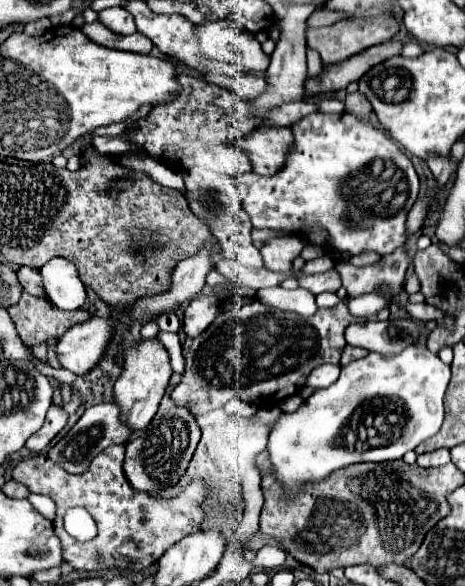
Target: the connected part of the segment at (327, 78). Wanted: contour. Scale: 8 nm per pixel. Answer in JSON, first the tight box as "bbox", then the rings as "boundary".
{"bbox":[306,40,402,98],"boundary":[[[390,40],[390,42],[384,42],[382,46],[374,46],[370,50],[358,52],[358,54],[346,58],[344,62],[324,66],[318,76],[306,80],[306,98],[314,98],[314,96],[320,96],[326,92],[346,90],[346,86],[350,82],[360,80],[362,74],[366,74],[370,68],[384,62],[386,58],[396,56],[400,52],[400,48],[402,48],[402,42]]]}

